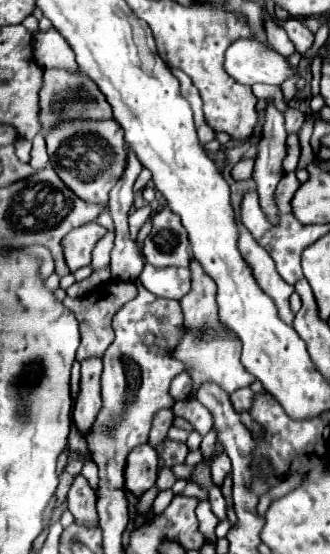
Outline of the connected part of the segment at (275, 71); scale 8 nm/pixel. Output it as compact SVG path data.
M238 39L226 49L224 69L242 85L282 85L292 77L286 59L256 39Z

